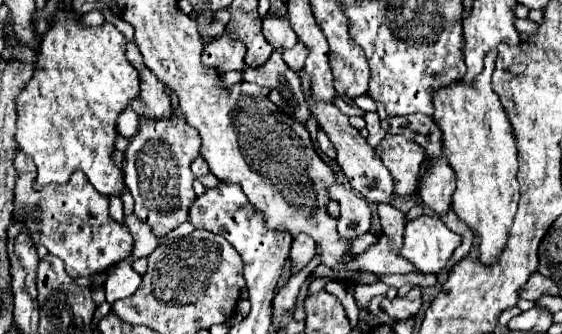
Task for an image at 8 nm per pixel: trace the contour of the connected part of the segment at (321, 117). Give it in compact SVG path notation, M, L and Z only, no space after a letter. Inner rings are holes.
M304 69L298 71L298 77L300 77L300 87L302 87L302 91L304 91L304 99L306 99L308 107L310 107L310 111L312 111L312 117L316 119L318 129L322 129L322 131L328 135L328 139L332 141L332 145L336 147L336 153L338 153L336 161L338 161L342 173L346 175L346 179L350 181L352 189L358 191L366 201L390 203L390 199L394 197L394 193L392 193L394 181L392 181L392 175L388 173L388 169L382 165L382 161L380 161L380 157L376 155L376 151L374 151L374 149L366 143L366 139L348 123L348 117L346 117L336 105L332 105L332 103L322 103L322 101L316 101L316 99L312 97L310 75L308 75Z

